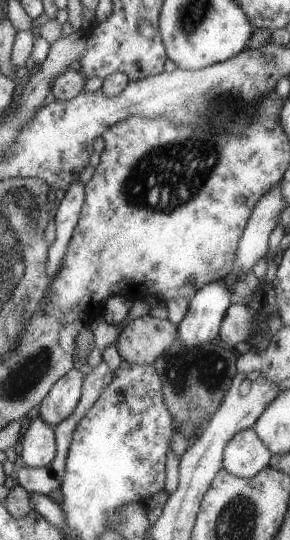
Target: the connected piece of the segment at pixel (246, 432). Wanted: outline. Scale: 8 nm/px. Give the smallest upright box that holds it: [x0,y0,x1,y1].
[222,427,271,476]

